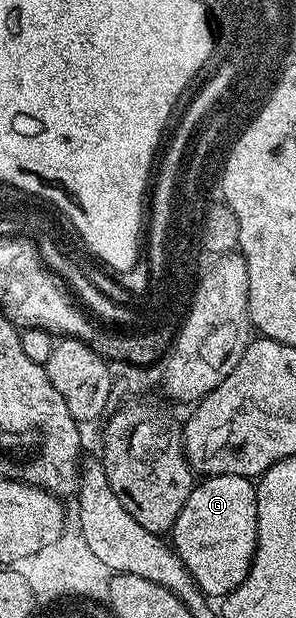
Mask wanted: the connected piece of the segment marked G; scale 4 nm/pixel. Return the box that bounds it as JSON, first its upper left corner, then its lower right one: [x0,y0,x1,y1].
[172,475,258,601]

